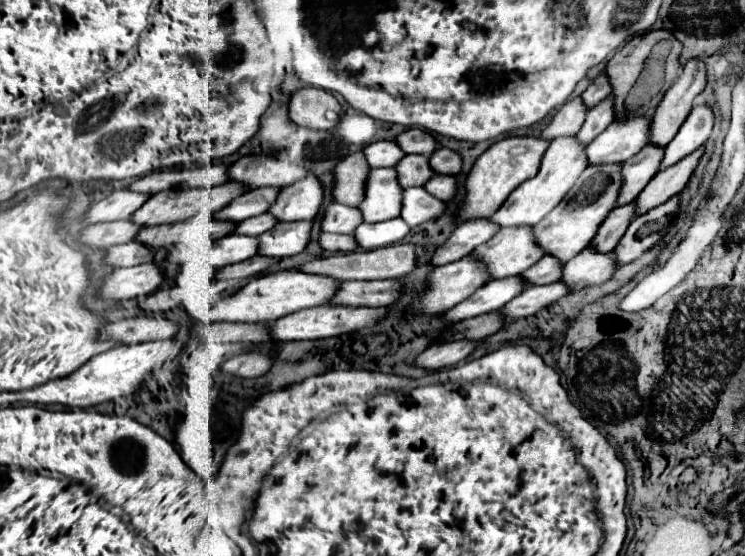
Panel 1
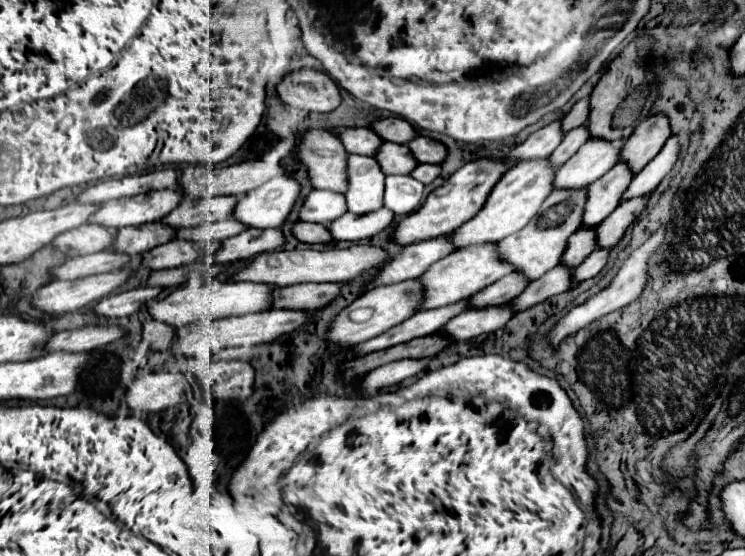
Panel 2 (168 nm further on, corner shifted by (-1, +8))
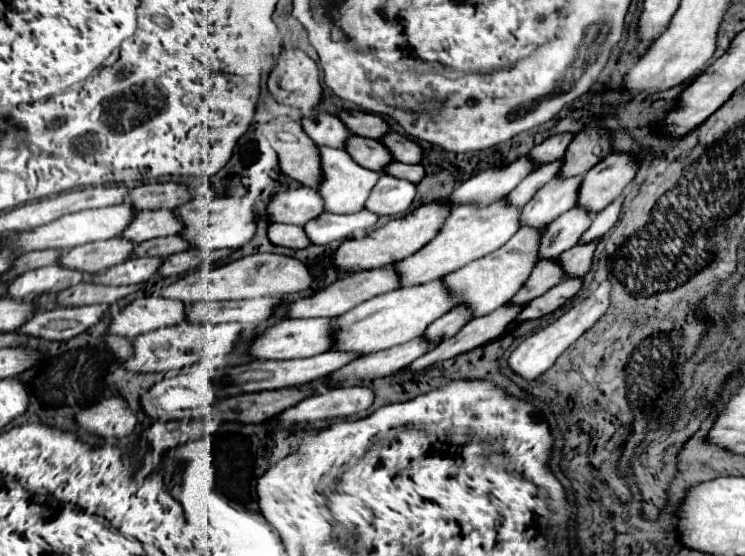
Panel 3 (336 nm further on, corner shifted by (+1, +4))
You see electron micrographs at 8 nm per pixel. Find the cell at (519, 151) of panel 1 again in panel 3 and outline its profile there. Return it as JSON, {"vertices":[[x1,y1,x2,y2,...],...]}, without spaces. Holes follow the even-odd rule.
{"vertices":[[436,200,436,202,426,202,422,206,418,206,416,210,412,210,410,214,390,220,386,226,368,232,366,238,362,240,346,240,334,254,334,264,338,264,340,268,346,270,368,270,368,268,380,268,380,266,390,266,396,264,408,256,412,256,414,252,418,252,422,246,426,246,436,234,438,230,442,230,442,222,446,222,446,218,450,216,452,204,446,200]]}

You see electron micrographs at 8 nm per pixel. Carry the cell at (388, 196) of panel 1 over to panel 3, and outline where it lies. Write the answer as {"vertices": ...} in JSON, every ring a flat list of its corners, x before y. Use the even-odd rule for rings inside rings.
{"vertices":[[320,146,320,154,322,154,322,166,326,172,326,180,322,186,318,186,318,192,324,198,326,210,330,210,332,214,354,214,354,212,364,210,366,200,374,184,380,178,380,172,372,172,372,170,358,166,346,150,334,150,328,146]]}

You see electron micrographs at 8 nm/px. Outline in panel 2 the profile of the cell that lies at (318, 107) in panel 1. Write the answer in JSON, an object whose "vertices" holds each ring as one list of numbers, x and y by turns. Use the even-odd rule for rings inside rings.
{"vertices":[[316,68,286,74,278,84,278,96,284,104,308,112,332,112,340,104,340,90,334,80]]}

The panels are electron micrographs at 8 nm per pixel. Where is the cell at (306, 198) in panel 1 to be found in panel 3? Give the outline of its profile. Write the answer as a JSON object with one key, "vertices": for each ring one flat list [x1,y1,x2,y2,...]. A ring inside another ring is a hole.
{"vertices":[[194,198,192,202,180,206,176,210,178,218,184,224,182,238,186,238,192,246,202,250,216,250,216,248,240,248,248,244,256,230,258,230,258,214,256,214,256,200,252,198,216,198,216,200,204,200]]}

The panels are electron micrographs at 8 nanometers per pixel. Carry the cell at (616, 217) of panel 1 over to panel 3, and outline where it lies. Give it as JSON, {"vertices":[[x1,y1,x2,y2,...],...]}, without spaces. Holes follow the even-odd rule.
{"vertices":[[542,258,538,262,538,266,532,270,526,286,522,286,522,290,514,296,512,302,514,304,528,304,530,300,542,296,552,286,562,282,564,280,564,268,558,264,560,264,558,258]]}

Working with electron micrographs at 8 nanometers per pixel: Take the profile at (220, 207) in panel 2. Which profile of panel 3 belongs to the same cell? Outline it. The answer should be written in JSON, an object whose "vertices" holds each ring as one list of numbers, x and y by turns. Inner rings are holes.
{"vertices":[[142,210,134,222,122,232,122,236,144,242,160,236,174,236,184,230,180,218,176,218,174,210]]}

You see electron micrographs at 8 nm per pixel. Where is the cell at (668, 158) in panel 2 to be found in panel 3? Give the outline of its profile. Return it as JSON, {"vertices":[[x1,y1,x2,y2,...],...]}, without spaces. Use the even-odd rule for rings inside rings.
{"vertices":[[624,196,616,198,610,206,606,206,606,210,602,210,602,212,594,218,592,226,586,230,586,234,582,236,580,244,586,244,586,242,590,242,590,240,594,240,594,238,604,236,604,234,618,222,620,212,622,212,622,204,624,204]]}

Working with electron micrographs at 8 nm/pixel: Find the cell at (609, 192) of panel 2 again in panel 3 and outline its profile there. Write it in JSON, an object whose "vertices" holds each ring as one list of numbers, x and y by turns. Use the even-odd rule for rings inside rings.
{"vertices":[[574,206,566,214,558,216,546,230,546,238,542,238,540,258,556,258,562,252,570,250,578,244,586,228,590,228,594,214,590,214,582,206]]}

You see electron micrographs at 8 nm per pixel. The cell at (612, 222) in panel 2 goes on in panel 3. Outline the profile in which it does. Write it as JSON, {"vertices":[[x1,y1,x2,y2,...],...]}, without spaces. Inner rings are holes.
{"vertices":[[600,238,594,242,588,242,588,244,578,244,566,252,562,252,562,256,558,256,560,264,564,266,566,276,584,276,590,270,592,256,594,256,598,242,600,242]]}

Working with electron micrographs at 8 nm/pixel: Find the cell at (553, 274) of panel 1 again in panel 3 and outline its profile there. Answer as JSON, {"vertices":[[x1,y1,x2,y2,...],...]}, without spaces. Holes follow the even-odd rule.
{"vertices":[[458,306,458,308,452,308,450,312,446,312,440,320,432,322,430,328,426,328,424,336,426,338,432,338,432,340,438,340,438,338,452,338,462,326,466,326,472,318,470,318,470,312,468,306]]}

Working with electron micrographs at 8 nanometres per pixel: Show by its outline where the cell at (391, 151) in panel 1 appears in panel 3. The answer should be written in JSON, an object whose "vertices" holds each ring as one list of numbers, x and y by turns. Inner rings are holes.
{"vertices":[[318,112,314,116,302,118,302,128,318,146,330,146,338,150,344,150,348,138,352,136,344,122,328,112]]}

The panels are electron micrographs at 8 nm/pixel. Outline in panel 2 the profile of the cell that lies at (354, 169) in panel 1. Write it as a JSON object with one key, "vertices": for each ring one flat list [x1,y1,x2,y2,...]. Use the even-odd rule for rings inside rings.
{"vertices":[[306,130,298,142,298,160,306,166,314,188,346,192,346,156,340,140,326,130]]}

